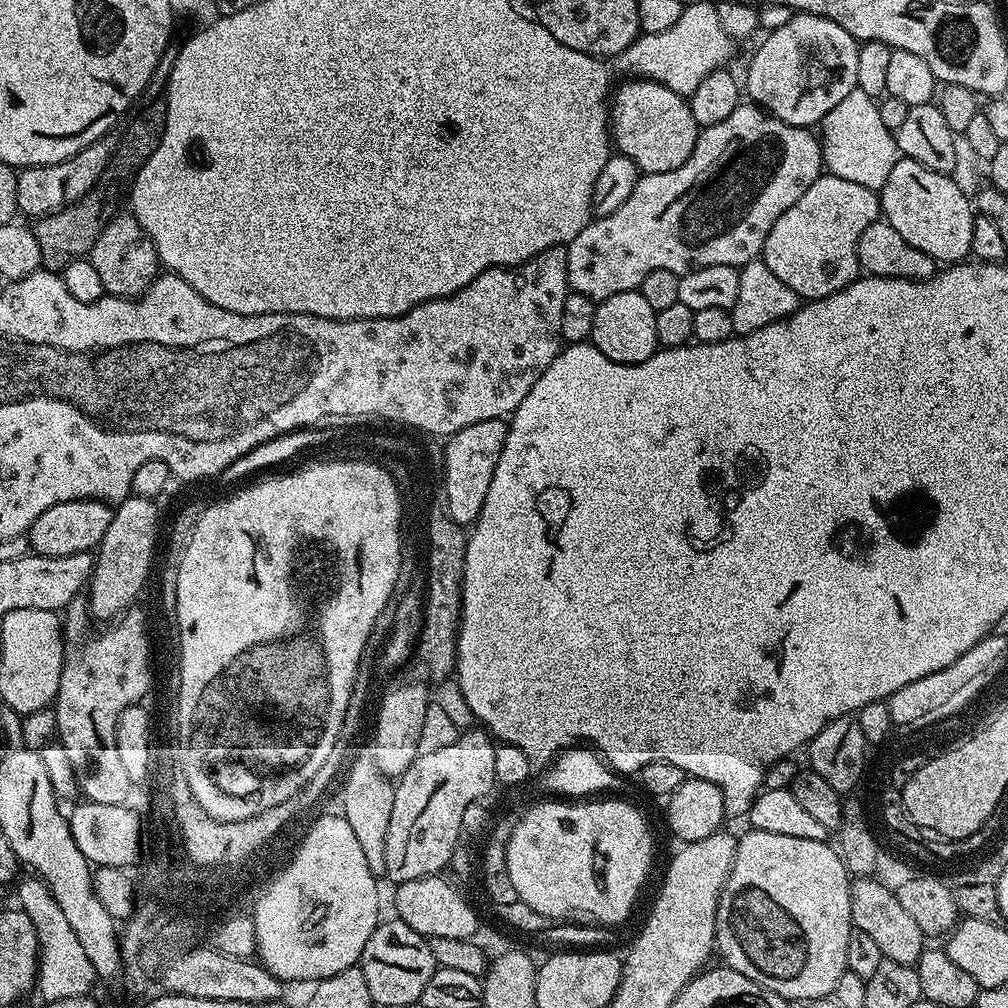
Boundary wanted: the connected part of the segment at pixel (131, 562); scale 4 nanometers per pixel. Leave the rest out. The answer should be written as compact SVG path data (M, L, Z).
M136 495L115 505L110 530L106 530L95 553L92 578L86 588L86 600L95 619L97 616L100 620L108 620L104 622L115 621L129 611L141 595L139 586L144 572L154 566L152 551L156 548L156 527L160 524L156 505L155 499Z

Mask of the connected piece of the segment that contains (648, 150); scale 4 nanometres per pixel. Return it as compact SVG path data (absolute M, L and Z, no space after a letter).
M657 80L625 81L610 100L610 136L615 151L634 161L644 174L678 170L690 158L698 135L687 99Z

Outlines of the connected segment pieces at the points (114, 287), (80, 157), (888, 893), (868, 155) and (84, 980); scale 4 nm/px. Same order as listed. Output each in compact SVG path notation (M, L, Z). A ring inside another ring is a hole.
M131 214L114 216L100 229L90 259L94 270L98 270L98 275L102 277L102 286L107 295L139 298L156 281L162 265L154 242L146 234L146 230L142 230L139 222Z
M119 127L111 128L106 134L102 134L102 138L90 142L90 146L86 146L86 150L78 150L78 154L74 154L62 162L19 169L16 177L18 182L17 213L21 217L39 218L54 214L68 204L78 203L86 193L91 192L103 181L104 171L108 168L116 147L120 145L121 135Z
M858 876L851 881L850 914L852 927L864 931L877 944L878 950L886 960L915 965L916 959L926 947L926 937L922 930L918 930L918 922L898 902L895 891L887 888L879 878L872 876Z
M855 88L822 122L822 151L824 168L831 175L842 178L846 182L858 182L858 186L866 186L879 190L886 186L886 178L890 178L890 170L894 170L898 159L896 137L893 129L882 122L880 105L860 88Z
M28 874L21 877L16 884L16 894L20 904L19 909L24 912L34 925L38 947L38 975L37 991L45 1003L60 1001L62 998L72 998L89 995L97 974L86 957L78 936L70 927L66 914L53 898L52 892L40 877Z

